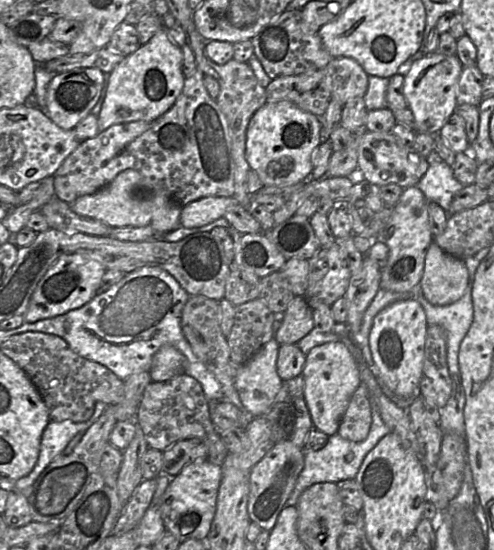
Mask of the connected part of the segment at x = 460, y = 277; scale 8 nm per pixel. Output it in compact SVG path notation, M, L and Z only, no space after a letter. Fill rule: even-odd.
M436 243L429 245L419 290L432 305L450 305L460 299L468 285L465 261L442 250Z

